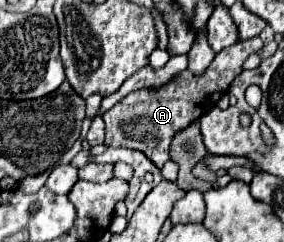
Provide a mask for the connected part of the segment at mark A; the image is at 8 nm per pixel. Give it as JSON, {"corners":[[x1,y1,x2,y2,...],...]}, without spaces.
{"corners":[[259,37,239,41,223,49,221,53,217,53,211,65,201,75,193,75,189,69,185,69,161,89,139,89,129,93,123,101,119,101,113,109,109,109,103,115,105,145,137,149,145,153,147,159,151,159,161,169,169,161,169,147,173,137,185,127,189,127,195,119,203,117,207,113,207,107,215,107,219,103,219,99,223,97,223,93,227,93,233,79,241,73,243,61,251,53,257,53,261,47,263,47,263,41]]}

